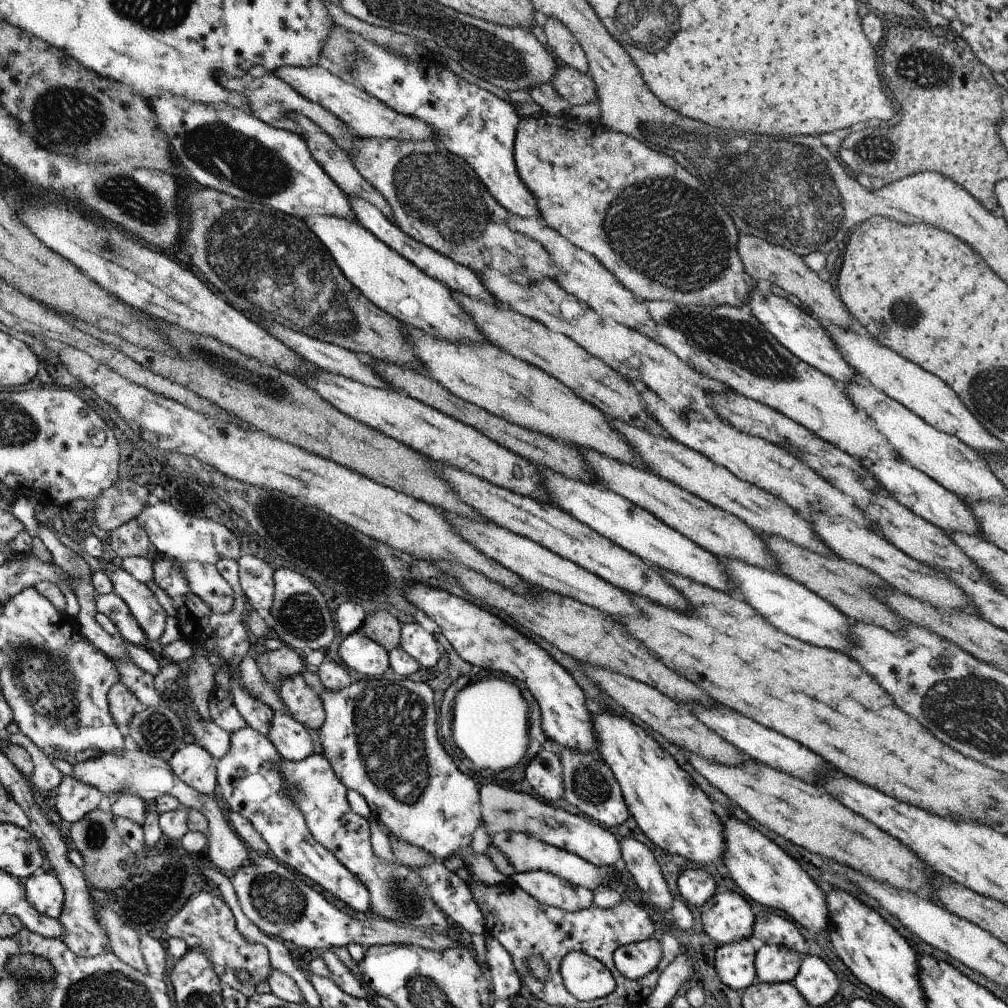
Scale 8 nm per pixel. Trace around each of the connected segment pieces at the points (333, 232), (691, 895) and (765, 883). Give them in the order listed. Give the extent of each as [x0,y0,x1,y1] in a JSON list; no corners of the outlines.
[[306,216,486,343],[678,868,717,907],[722,815,830,934]]

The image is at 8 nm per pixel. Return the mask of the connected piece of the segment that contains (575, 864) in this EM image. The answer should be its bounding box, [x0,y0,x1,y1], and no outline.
[492,831,620,892]

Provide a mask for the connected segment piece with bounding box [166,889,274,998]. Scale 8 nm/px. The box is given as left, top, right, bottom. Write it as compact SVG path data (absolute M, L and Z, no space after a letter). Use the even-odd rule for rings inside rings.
M212 889L192 894L186 904L166 923L166 932L168 936L182 938L188 948L200 948L221 978L222 985L242 992L247 998L255 994L256 985L261 980L268 980L274 970L267 947L249 942L240 934L232 910L222 898L212 894ZM239 970L246 970L250 974L246 982L238 978Z

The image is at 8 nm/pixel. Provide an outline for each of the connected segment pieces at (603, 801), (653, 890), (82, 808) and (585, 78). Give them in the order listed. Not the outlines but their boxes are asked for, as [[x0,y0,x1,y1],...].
[[558,747,631,828],[620,838,675,913],[54,775,103,823],[551,65,597,105]]

